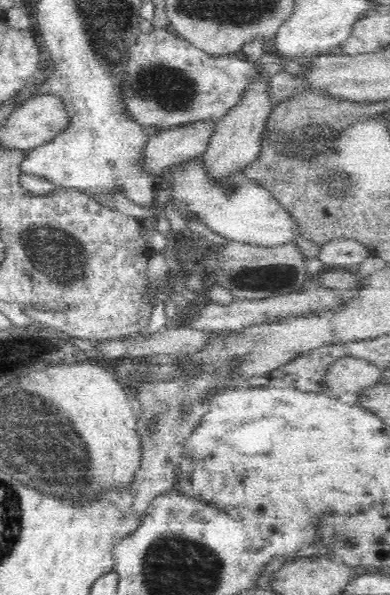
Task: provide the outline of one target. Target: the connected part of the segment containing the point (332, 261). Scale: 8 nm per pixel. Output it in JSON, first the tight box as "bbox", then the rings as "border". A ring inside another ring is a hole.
{"bbox":[319,239,369,268],"border":[[[334,239],[321,247],[319,259],[330,268],[359,268],[362,261],[369,256],[368,247],[352,239]]]}

